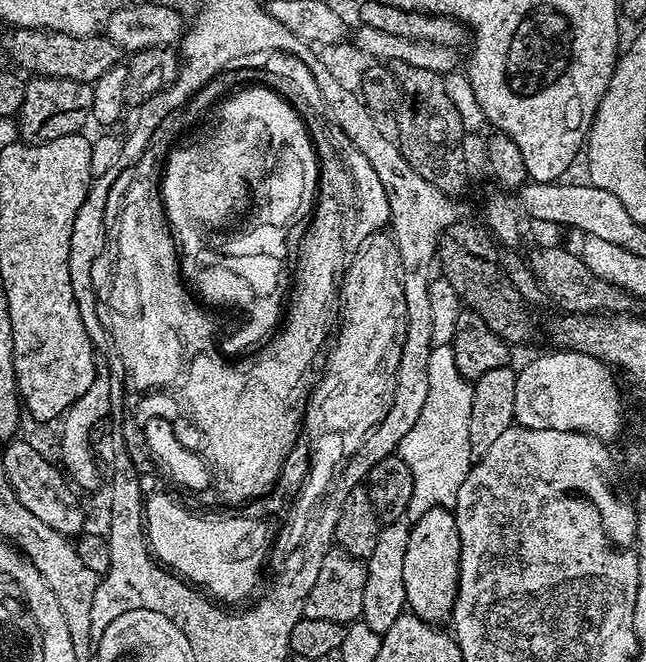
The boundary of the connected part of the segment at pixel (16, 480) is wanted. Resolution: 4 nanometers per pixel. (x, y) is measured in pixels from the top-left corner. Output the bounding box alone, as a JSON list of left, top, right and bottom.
[2,438,85,538]

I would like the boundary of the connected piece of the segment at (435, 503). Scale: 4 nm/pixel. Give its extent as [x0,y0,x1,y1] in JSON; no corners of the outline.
[398,344,474,518]

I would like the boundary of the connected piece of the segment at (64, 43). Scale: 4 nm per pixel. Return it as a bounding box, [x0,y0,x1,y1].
[8,28,122,84]

